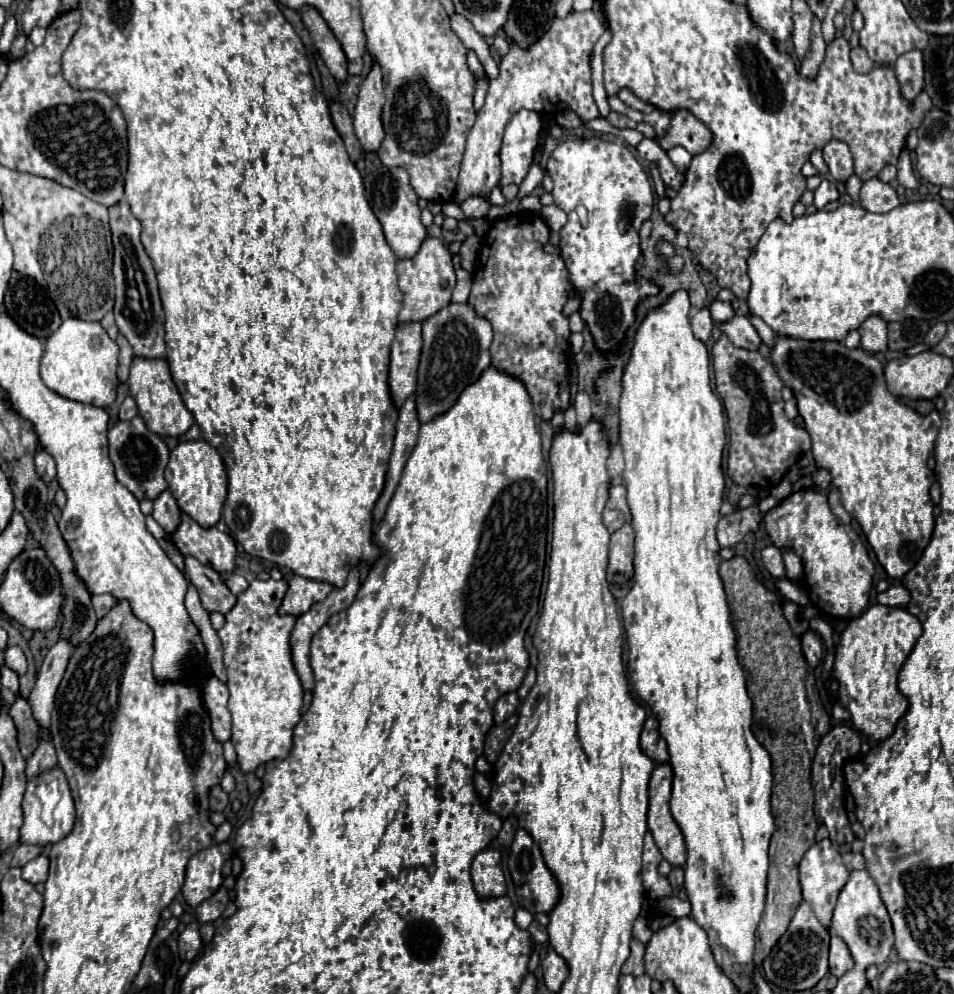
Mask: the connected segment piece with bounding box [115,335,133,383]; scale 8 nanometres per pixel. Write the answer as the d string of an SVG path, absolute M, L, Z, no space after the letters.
M119 335L115 341L117 341L119 349L121 349L121 355L119 355L119 371L117 371L117 375L119 375L121 383L125 383L127 377L129 377L129 367L131 367L131 361L133 361L133 351L131 351L131 345L127 343L127 339L125 339L123 335Z

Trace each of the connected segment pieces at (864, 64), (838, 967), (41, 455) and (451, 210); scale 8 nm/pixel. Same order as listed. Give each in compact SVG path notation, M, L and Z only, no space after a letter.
M863 47L851 49L851 63L857 73L869 73L873 69L873 61L869 59L869 55L865 53Z
M837 935L831 937L831 949L829 949L829 971L835 977L845 975L853 967L853 957L849 955L849 949L845 947L845 941Z
M39 451L39 453L35 455L35 469L37 469L37 475L39 475L47 485L53 481L53 477L55 477L55 461L53 461L53 457L51 457L49 453Z
M453 201L443 203L443 205L441 205L441 213L443 213L445 217L455 217L457 221L463 221L463 219L465 219L465 215L463 215L461 207L459 207L457 203L453 203Z

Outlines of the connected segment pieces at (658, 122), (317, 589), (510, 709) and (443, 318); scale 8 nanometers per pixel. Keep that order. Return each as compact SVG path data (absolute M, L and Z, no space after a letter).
M619 107L619 111L625 113L625 115L629 115L631 119L651 123L651 125L655 127L655 139L657 139L657 137L663 137L663 135L667 133L667 129L669 129L669 115L663 113L663 111L659 111L659 109L655 109L655 111L649 113L649 115L641 115L641 113L637 113L637 111L629 109L629 107Z
M295 575L289 581L289 591L283 599L283 605L279 609L281 615L303 615L313 603L319 603L333 591L331 583L325 581L313 581Z
M510 692L507 695L503 695L497 705L495 705L495 723L503 723L509 715L515 713L518 710L520 699L517 692Z
M449 303L445 309L423 321L423 351L415 393L417 415L421 425L449 411L449 407L453 407L453 403L459 399L461 391L475 383L481 373L491 365L491 337L493 331L489 321L477 317L473 307L467 303Z

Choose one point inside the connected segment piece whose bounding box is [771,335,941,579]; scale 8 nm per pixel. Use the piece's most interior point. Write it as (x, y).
(876, 449)

